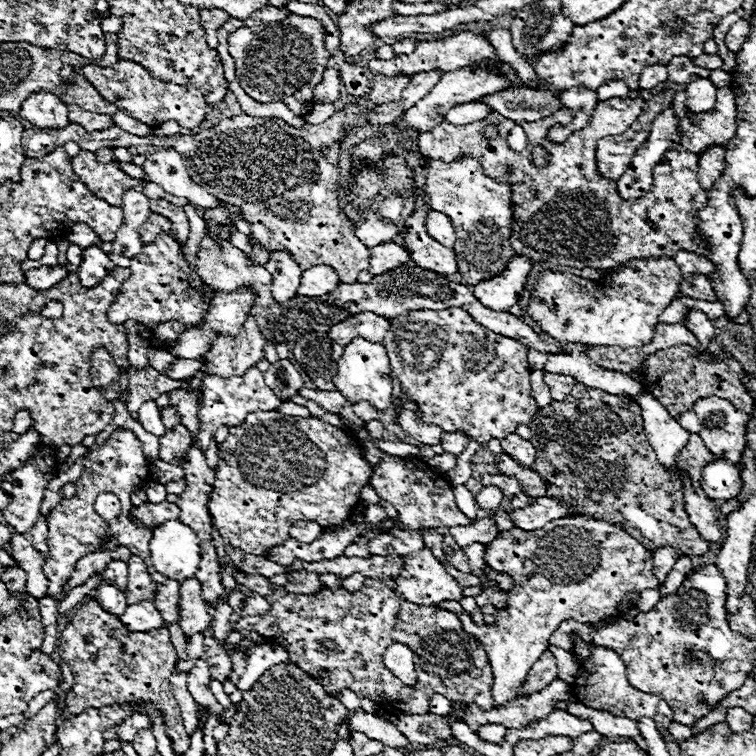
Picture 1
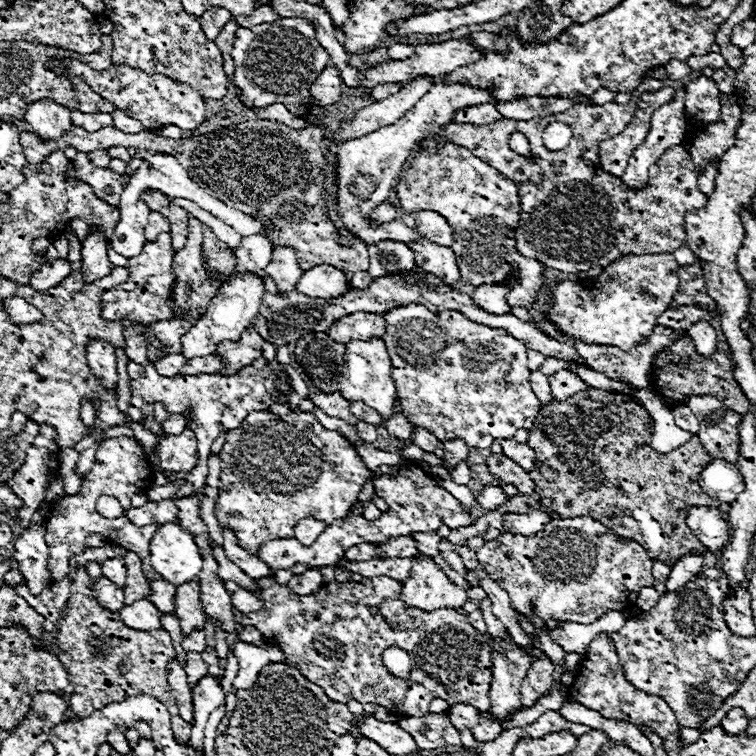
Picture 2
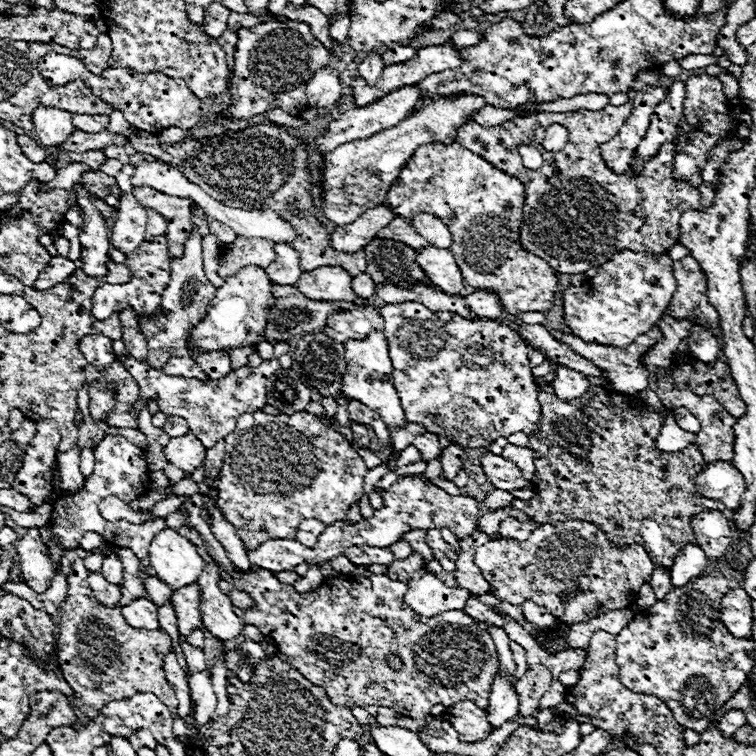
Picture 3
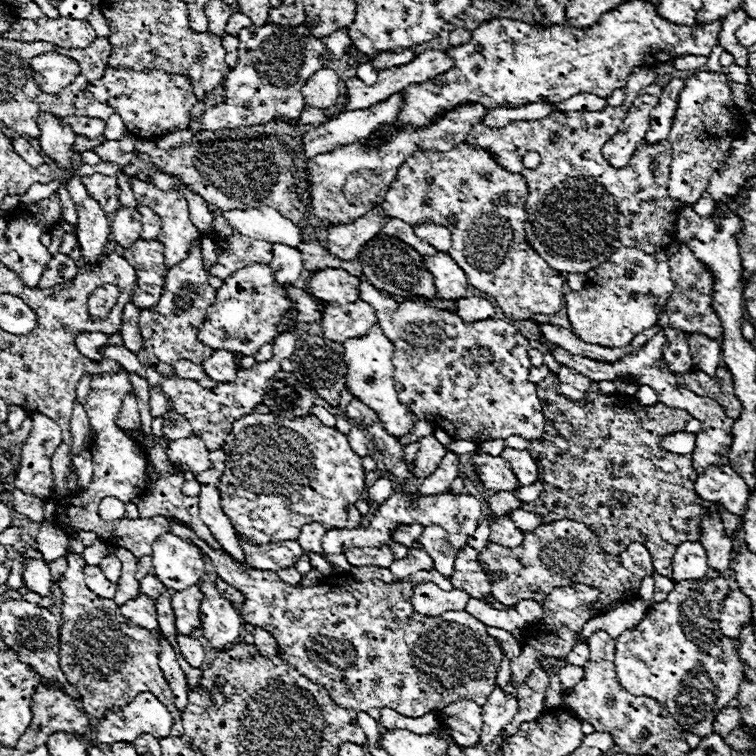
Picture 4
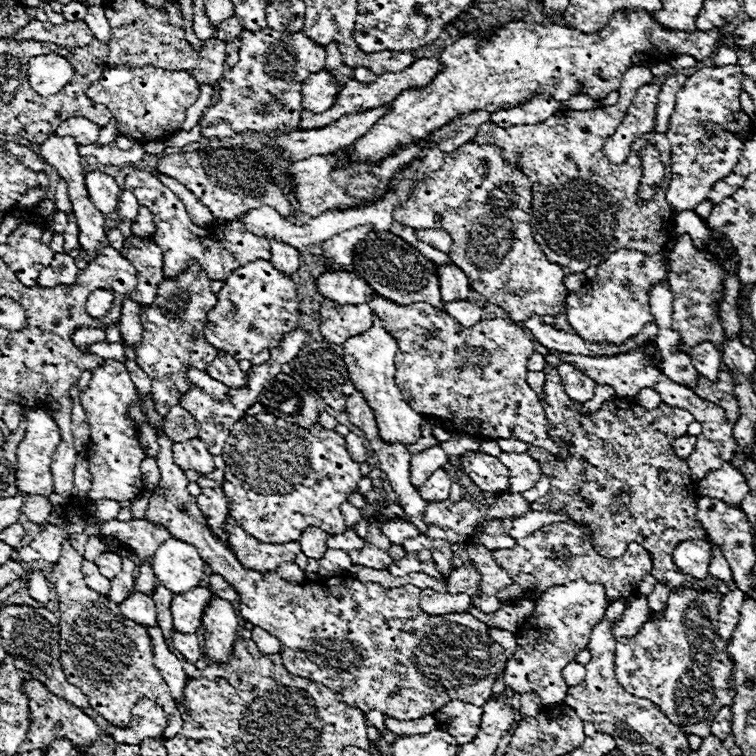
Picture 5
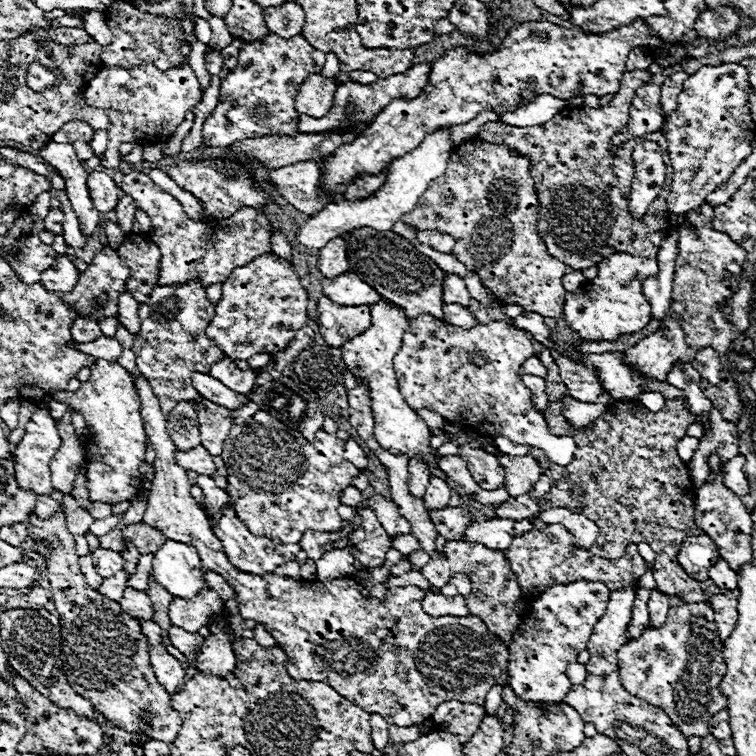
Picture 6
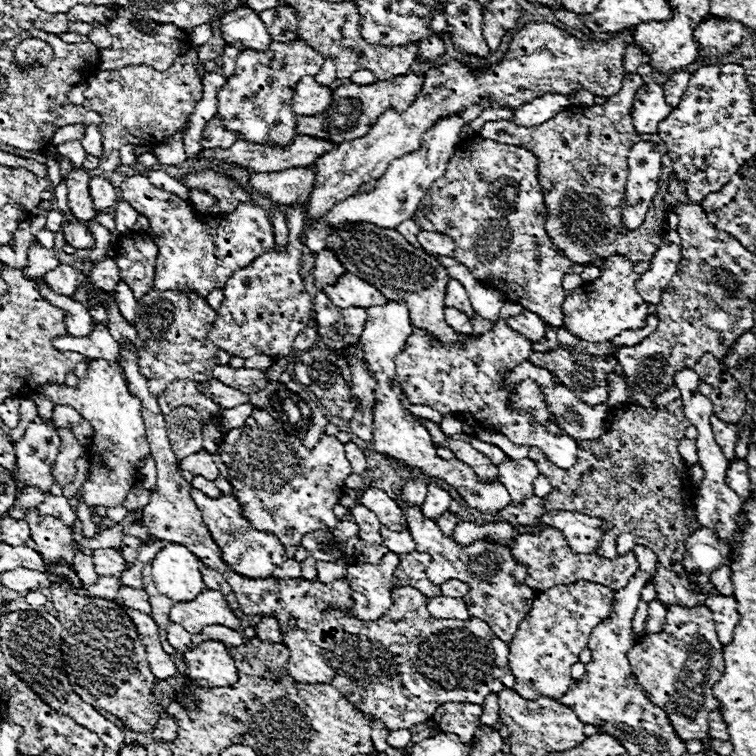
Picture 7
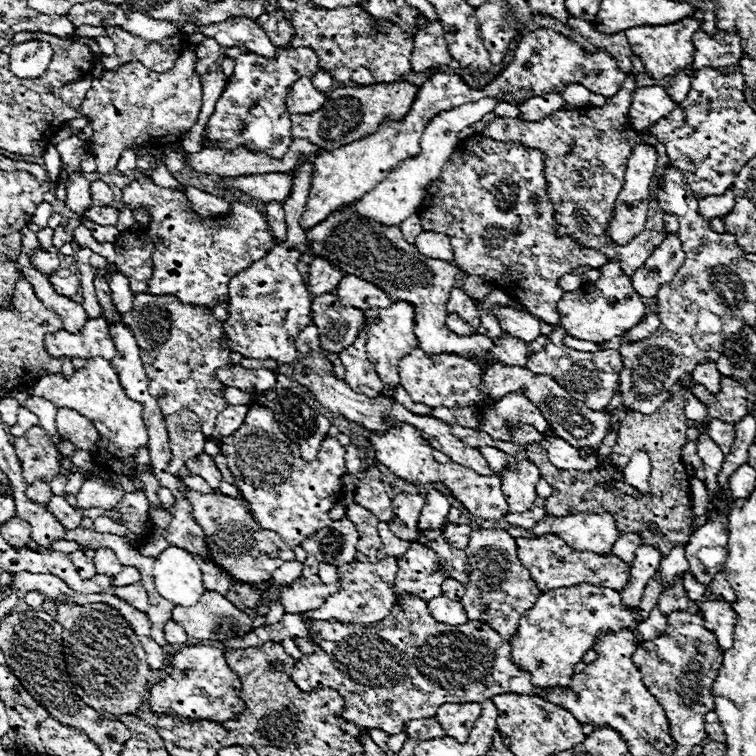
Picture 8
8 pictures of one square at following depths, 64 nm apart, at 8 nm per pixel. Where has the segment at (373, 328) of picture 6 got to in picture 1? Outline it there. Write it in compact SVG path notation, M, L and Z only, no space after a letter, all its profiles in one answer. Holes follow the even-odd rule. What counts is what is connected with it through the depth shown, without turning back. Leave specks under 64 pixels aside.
M354 338L348 346L344 346L344 354L338 360L338 372L332 378L334 386L342 396L350 402L368 402L378 410L386 410L392 404L392 376L390 362L386 356L386 348L382 344L374 344L362 338Z

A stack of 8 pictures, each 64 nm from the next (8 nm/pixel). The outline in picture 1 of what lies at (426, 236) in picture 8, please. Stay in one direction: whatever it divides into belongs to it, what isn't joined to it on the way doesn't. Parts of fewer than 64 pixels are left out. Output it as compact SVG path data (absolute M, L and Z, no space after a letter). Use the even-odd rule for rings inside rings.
M432 210L428 214L426 222L428 222L428 232L430 232L430 236L434 236L434 240L438 240L440 244L446 244L448 248L454 248L454 244L456 244L454 224L446 214Z

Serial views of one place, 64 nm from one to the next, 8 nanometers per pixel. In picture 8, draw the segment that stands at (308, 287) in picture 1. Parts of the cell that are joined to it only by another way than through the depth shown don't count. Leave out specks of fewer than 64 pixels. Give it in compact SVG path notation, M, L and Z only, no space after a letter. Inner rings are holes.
M346 274L338 282L338 286L332 290L332 294L336 294L336 298L342 306L352 306L352 308L362 308L362 310L388 308L392 304L392 300L388 300L386 292L382 292L378 286L358 278L354 274Z

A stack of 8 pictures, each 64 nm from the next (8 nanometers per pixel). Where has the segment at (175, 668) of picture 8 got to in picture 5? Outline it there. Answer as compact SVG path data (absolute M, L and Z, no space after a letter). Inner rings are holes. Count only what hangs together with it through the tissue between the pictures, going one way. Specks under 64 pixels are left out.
M214 592L210 596L210 606L204 608L204 614L202 614L202 626L206 630L204 634L204 652L208 656L210 662L228 662L230 658L230 652L232 652L232 644L236 642L236 634L238 634L238 616L236 616L236 610L232 608L232 604L228 600L222 600L218 598Z

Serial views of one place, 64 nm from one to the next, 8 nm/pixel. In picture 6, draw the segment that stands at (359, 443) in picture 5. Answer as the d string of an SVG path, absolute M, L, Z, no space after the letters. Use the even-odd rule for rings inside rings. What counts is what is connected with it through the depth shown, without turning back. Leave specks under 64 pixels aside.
M352 436L346 440L346 458L348 458L352 464L358 464L360 470L364 470L366 464L368 464L368 458L366 458L362 446L360 446Z

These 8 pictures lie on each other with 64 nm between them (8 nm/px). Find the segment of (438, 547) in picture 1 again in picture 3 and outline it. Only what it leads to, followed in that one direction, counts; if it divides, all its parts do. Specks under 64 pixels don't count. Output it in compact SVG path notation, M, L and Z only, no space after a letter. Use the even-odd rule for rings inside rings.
M406 532L406 536L402 536L402 540L410 542L410 546L414 548L416 554L420 554L424 560L434 560L432 548L426 544L426 532Z

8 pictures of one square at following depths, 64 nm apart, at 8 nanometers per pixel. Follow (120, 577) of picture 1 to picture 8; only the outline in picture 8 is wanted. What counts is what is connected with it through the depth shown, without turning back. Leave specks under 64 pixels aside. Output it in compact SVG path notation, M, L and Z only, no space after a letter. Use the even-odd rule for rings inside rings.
M98 548L94 566L96 566L98 574L106 574L106 576L116 576L124 568L124 564L120 564L118 556L110 548Z

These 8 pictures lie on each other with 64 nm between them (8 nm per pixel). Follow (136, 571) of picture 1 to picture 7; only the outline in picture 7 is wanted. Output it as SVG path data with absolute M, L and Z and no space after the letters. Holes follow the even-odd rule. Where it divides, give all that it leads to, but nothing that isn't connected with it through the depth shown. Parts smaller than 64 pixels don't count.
M104 576L104 578L98 580L98 584L92 584L92 586L86 586L86 584L84 584L84 588L86 588L90 594L100 596L100 598L108 598L108 600L116 600L120 586L122 586L120 576Z

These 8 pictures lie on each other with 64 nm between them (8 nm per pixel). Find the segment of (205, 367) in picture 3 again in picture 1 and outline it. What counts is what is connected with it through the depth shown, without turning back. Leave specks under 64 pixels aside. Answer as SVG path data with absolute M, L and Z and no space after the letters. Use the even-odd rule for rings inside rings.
M176 360L176 362L172 362L172 364L168 366L166 376L174 378L174 380L180 380L180 378L192 376L198 368L200 368L200 362L198 362L198 360Z

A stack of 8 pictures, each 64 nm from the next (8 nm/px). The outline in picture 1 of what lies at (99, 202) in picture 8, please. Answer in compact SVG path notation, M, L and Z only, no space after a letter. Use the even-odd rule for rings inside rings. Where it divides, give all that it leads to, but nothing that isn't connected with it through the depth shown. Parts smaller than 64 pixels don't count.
M80 152L72 158L72 168L78 174L78 178L94 192L96 196L102 196L108 204L122 206L122 198L128 190L144 190L144 182L128 176L116 160L102 164L96 160L94 152Z

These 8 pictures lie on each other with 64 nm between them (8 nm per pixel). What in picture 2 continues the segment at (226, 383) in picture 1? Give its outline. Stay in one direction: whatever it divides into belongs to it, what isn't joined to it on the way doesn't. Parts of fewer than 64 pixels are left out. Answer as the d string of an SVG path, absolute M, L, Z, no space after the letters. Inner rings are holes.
M276 360L267 363L264 369L257 369L254 366L242 368L242 372L234 376L220 376L220 374L198 374L198 376L178 376L178 378L166 378L156 372L156 368L146 362L146 364L134 364L128 362L128 376L130 376L130 386L132 386L132 398L128 406L128 416L134 422L140 422L140 408L142 402L164 402L168 412L186 412L192 408L194 412L194 422L188 424L188 428L194 430L196 440L198 440L198 456L200 462L187 474L186 481L193 485L194 492L203 488L208 476L208 452L212 442L218 438L222 430L232 430L238 428L244 418L254 412L254 410L268 410L274 402L264 386L266 376L278 366Z

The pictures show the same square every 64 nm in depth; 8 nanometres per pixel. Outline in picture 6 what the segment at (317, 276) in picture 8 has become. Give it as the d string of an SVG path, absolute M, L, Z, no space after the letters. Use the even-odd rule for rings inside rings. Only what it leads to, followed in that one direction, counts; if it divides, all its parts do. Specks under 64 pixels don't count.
M342 234L336 236L334 240L330 240L324 248L320 248L320 272L326 278L334 278L342 272L348 272L350 264L346 258L346 240L350 238L350 234Z

